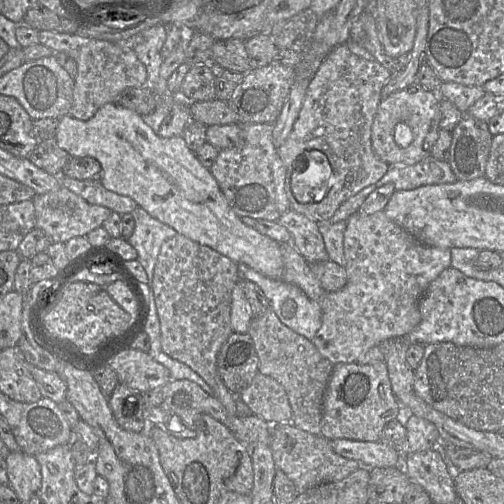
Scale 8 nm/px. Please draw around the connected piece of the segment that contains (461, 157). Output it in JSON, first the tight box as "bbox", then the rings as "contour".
{"bbox":[448,113,493,181],"contour":[[[463,113],[451,133],[448,163],[457,181],[485,176],[493,138],[488,123]]]}

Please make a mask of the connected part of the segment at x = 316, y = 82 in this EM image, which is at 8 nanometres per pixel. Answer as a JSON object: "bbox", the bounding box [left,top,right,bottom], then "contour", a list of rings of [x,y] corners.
{"bbox":[278,44,391,222],"contour":[[[346,44],[334,47],[323,60],[307,88],[301,110],[290,134],[282,146],[278,148],[278,154],[286,170],[285,192],[290,201],[292,210],[316,222],[327,221],[333,216],[333,214],[343,202],[357,194],[363,188],[375,184],[388,171],[389,165],[381,161],[373,152],[371,142],[371,128],[377,108],[380,101],[382,100],[381,90],[388,82],[390,77],[391,73],[377,60],[368,61],[352,53]]]}

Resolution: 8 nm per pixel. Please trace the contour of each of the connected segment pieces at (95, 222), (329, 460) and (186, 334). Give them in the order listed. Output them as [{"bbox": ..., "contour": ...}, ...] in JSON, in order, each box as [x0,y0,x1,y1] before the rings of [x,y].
[{"bbox":[32,186,112,243],"contour":[[[63,186],[53,192],[36,194],[32,201],[36,217],[35,227],[43,230],[52,242],[66,243],[73,237],[85,236],[102,226],[103,222],[112,214],[110,209],[90,204]]]},{"bbox":[269,422,362,493],"contour":[[[292,422],[272,425],[269,446],[275,466],[287,475],[300,493],[322,483],[340,481],[362,466],[356,460],[337,454],[330,440],[299,429]]]},{"bbox":[152,233,240,415],"contour":[[[177,233],[162,244],[152,281],[162,351],[201,376],[232,415],[237,414],[236,395],[227,389],[219,376],[216,357],[233,333],[230,320],[232,290],[240,278],[236,262]]]}]

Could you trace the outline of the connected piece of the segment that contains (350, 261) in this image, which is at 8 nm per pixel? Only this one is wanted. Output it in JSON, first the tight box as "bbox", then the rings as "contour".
{"bbox":[312,210,451,365],"contour":[[[383,210],[370,215],[361,214],[358,211],[352,214],[346,220],[343,246],[347,283],[338,291],[327,292],[320,300],[322,325],[312,339],[313,344],[316,346],[320,354],[330,360],[334,365],[337,363],[357,363],[359,357],[365,354],[370,348],[378,346],[383,342],[388,342],[389,340],[407,338],[407,335],[421,322],[421,314],[418,305],[423,293],[426,291],[429,284],[435,280],[442,271],[451,266],[450,249],[431,247],[421,243],[409,232],[388,219]]]}

